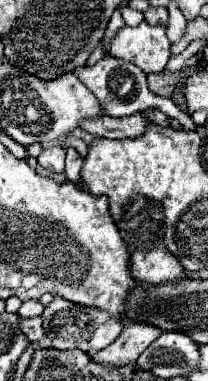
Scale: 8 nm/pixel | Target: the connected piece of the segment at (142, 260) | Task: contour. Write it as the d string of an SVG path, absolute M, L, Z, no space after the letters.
M165 249L133 251L129 271L135 277L135 281L147 283L147 285L179 281L185 277L181 263L175 259L173 253Z

